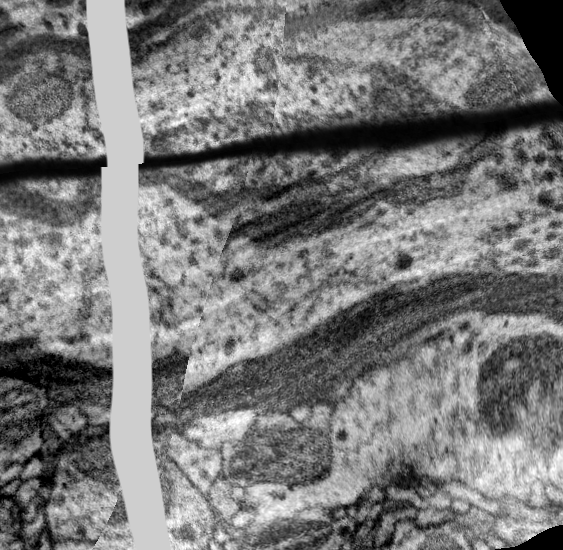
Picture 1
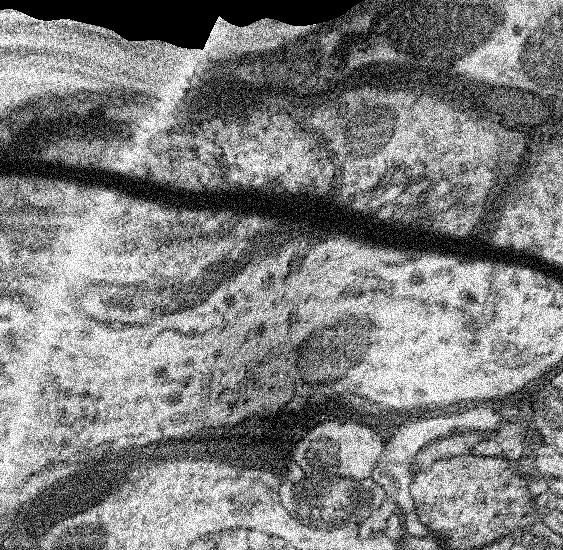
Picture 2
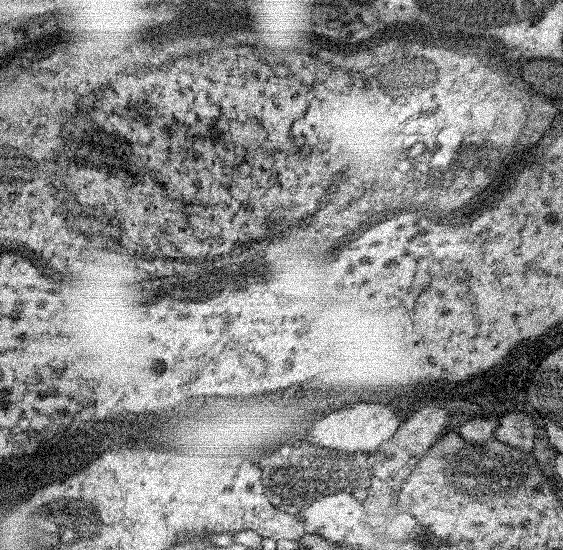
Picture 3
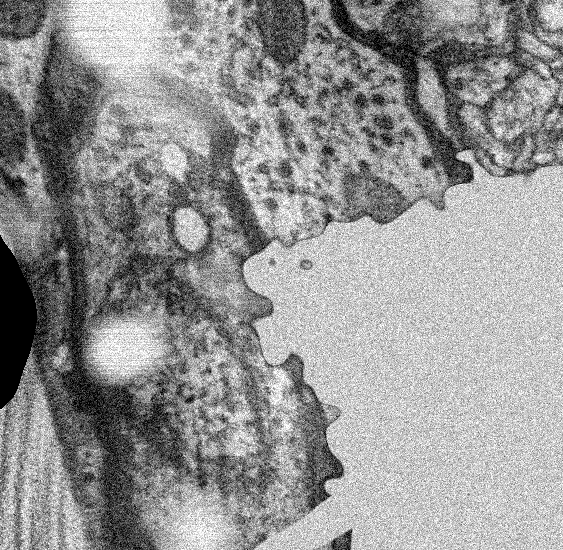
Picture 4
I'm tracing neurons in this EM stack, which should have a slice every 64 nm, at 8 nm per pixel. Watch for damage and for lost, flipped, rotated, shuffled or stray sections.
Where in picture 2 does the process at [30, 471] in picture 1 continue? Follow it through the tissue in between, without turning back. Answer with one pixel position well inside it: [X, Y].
[549, 463]

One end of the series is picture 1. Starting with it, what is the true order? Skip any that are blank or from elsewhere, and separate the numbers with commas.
1, 3, 2, 4

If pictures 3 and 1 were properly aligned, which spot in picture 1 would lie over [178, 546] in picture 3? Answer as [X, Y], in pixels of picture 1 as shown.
[424, 482]

